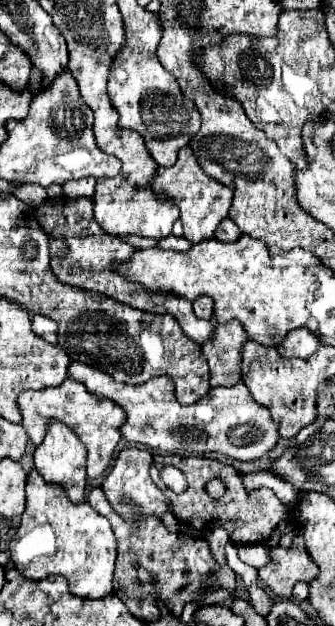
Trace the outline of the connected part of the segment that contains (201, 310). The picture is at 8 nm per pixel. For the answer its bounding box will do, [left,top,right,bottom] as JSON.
[194,297,212,319]

